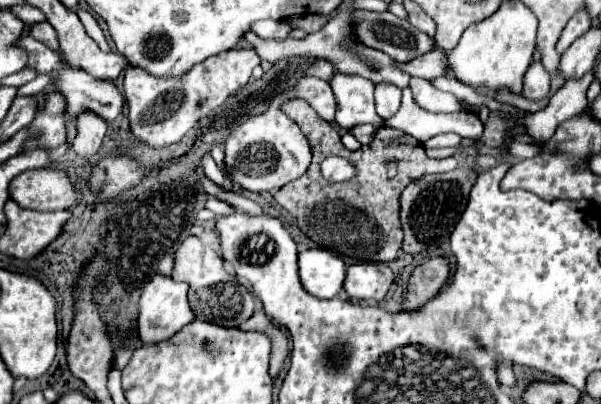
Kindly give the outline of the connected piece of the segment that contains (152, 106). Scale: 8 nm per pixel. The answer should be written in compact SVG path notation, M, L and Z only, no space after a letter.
M233 48L195 64L181 78L155 76L143 68L129 66L125 70L123 90L129 102L129 122L135 138L147 142L153 148L179 142L203 116L207 116L211 110L221 106L227 96L245 86L257 64L259 56L253 48Z

